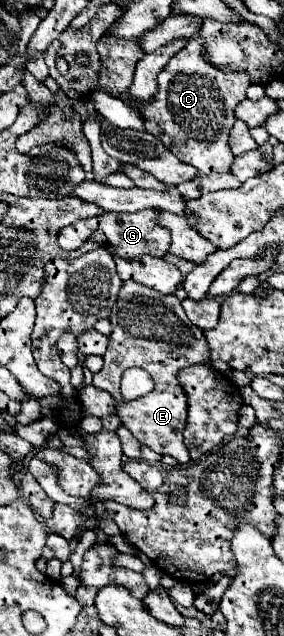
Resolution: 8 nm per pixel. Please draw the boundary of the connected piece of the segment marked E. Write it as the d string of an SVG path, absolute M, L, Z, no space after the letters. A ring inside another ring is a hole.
M124 282L114 304L114 312L110 314L110 324L112 334L104 354L104 368L94 374L94 386L108 390L114 396L118 402L118 414L136 440L150 446L158 454L168 454L180 464L188 464L190 456L182 440L188 416L188 396L178 384L178 372L194 364L210 364L210 348L204 330L188 320L180 300L174 294L162 296L160 292L134 282ZM134 366L146 370L156 386L150 394L126 402L120 394L120 380L122 372Z

